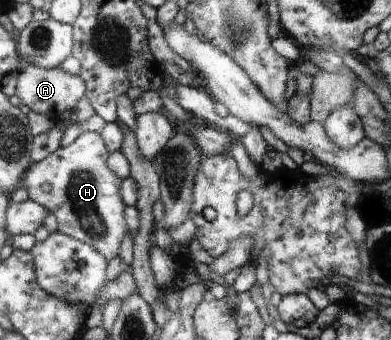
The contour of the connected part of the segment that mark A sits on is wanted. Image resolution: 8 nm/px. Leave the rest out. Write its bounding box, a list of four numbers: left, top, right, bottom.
[16,65,86,120]

